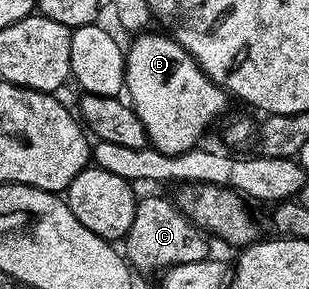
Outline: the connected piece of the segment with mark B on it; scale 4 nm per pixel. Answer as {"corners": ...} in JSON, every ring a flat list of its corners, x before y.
{"corners":[[148,30,136,35,131,45,126,45,125,96,137,118,141,118,141,126,145,126,150,147,167,155,181,155,200,143,199,139,206,134,207,127,226,110,229,96,210,80,197,61,177,41,171,39,170,35,162,35,158,36,155,30]]}

